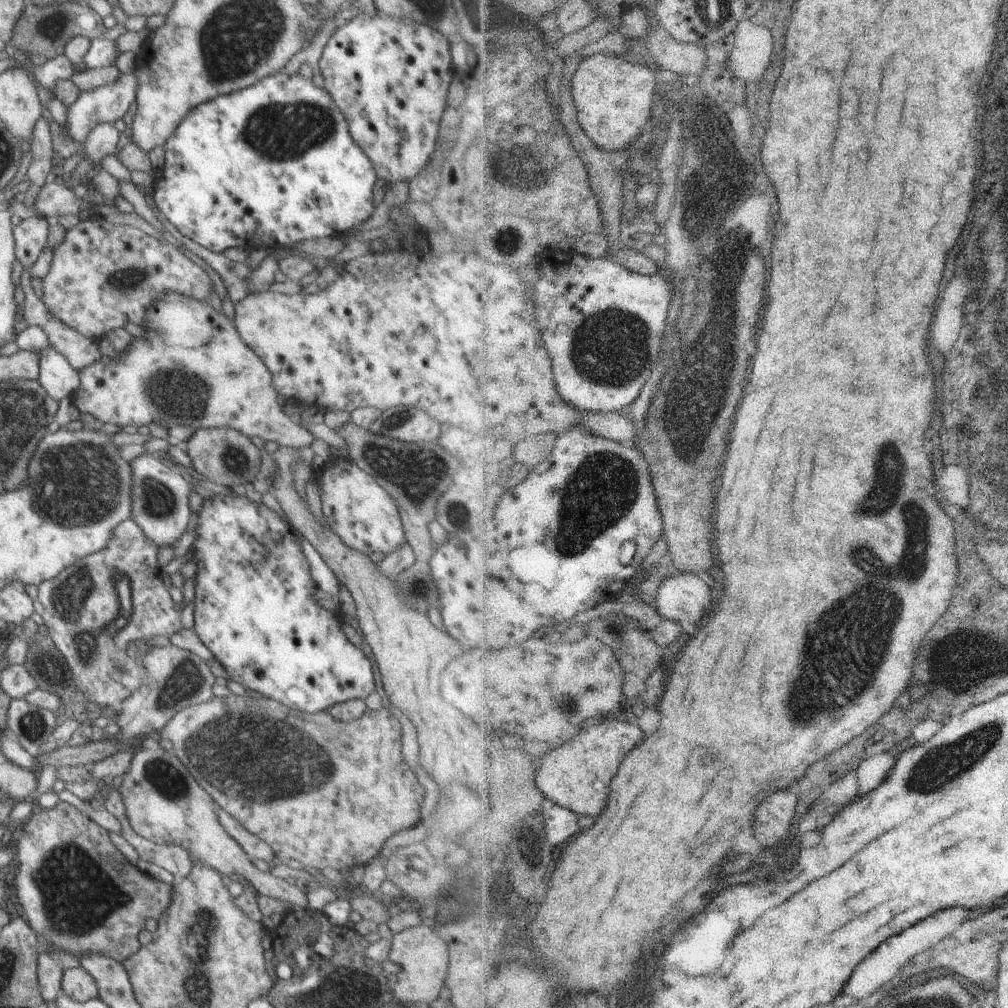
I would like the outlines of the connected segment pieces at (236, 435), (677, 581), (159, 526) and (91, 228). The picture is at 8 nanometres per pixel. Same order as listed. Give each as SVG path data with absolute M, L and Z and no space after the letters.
M224 427L195 429L193 435L182 446L198 474L229 488L239 484L250 486L250 482L261 472L260 449L245 434L234 429Z
M679 571L667 579L659 592L659 608L661 616L670 621L694 622L700 624L712 604L714 590L700 576Z
M143 453L129 462L131 468L131 518L143 530L143 535L155 547L173 547L187 531L194 514L188 506L191 485L179 474L180 470L168 461Z
M94 215L94 220L81 220L66 230L64 240L54 249L50 269L43 278L42 299L56 318L94 341L105 338L115 328L124 328L128 321L143 326L145 312L154 306L153 300L160 293L178 291L209 302L207 297L213 283L200 264L163 238L156 240L130 226L112 226L100 215Z

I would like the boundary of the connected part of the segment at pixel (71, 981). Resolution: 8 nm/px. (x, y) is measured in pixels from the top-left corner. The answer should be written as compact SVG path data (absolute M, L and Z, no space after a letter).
M83 967L64 969L61 990L66 996L78 1002L86 1002L99 996L96 981Z

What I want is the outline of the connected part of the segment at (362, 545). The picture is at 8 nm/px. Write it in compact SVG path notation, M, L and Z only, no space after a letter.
M338 457L332 465L327 471L316 472L322 489L322 510L330 528L349 547L364 554L394 552L406 541L397 502L352 460Z

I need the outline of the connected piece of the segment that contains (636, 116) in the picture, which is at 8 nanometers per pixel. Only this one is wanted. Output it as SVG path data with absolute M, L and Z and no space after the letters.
M598 53L588 57L573 78L575 106L583 132L607 151L616 153L628 149L650 122L663 80L658 71L622 55Z

